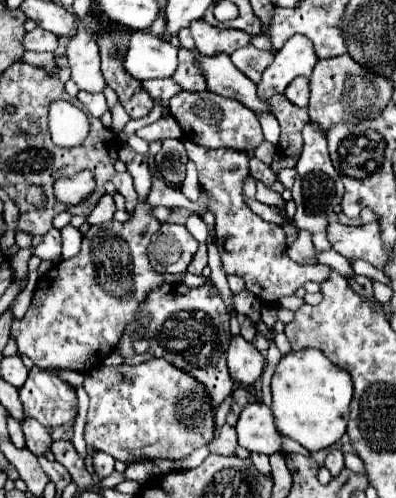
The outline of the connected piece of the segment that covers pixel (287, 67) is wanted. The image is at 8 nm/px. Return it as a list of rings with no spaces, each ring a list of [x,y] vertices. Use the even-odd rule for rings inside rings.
[[[293,35],[283,49],[275,53],[273,63],[263,71],[261,81],[257,83],[259,99],[269,99],[275,93],[283,93],[285,87],[299,75],[309,77],[317,63],[313,45],[303,35]]]

